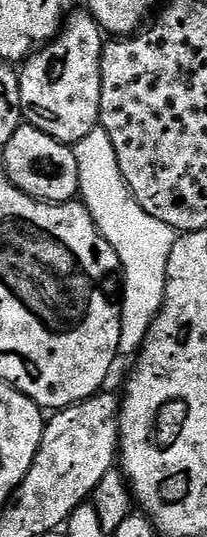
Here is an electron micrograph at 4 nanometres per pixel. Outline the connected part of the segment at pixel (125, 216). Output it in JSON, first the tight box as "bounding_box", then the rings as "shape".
{"bounding_box":[73,128,175,344],"shape":[[[98,128],[87,132],[83,140],[75,143],[73,151],[75,160],[79,160],[80,201],[89,209],[99,232],[109,241],[111,248],[115,248],[121,261],[121,341],[125,344],[140,344],[145,341],[165,299],[167,264],[171,260],[175,231],[163,224],[163,220],[155,220],[155,216],[147,216],[147,212],[139,208],[135,196],[119,172],[115,144],[111,144],[111,136],[107,136],[105,130]]]}

